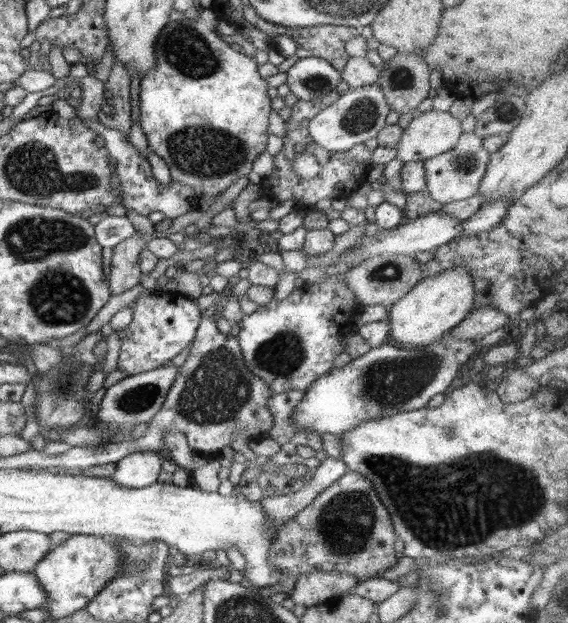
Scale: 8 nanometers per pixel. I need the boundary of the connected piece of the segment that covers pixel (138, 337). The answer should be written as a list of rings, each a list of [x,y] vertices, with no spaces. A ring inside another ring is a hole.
[[[162,291],[142,295],[135,299],[131,324],[115,331],[121,337],[121,350],[117,371],[129,376],[150,372],[175,359],[195,339],[202,311],[197,299],[185,297],[178,291]]]

